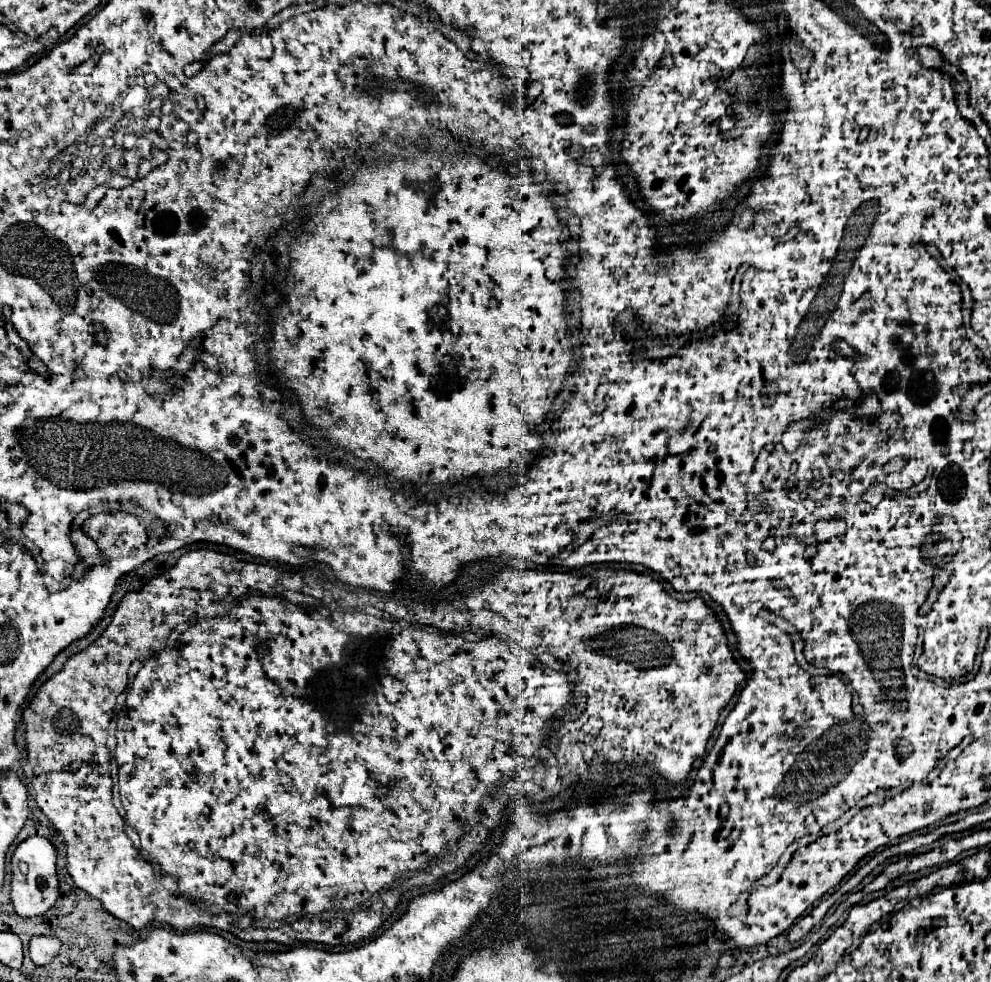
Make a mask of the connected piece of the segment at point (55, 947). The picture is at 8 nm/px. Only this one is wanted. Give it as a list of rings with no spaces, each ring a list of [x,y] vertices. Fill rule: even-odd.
[[[34,936],[28,944],[28,954],[32,958],[34,964],[42,966],[54,960],[54,956],[58,956],[62,942],[54,936]]]

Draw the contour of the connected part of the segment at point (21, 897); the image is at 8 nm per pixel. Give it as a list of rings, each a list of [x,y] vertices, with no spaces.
[[[30,836],[18,844],[12,854],[12,890],[10,900],[20,916],[42,916],[58,898],[56,848],[42,836]]]

